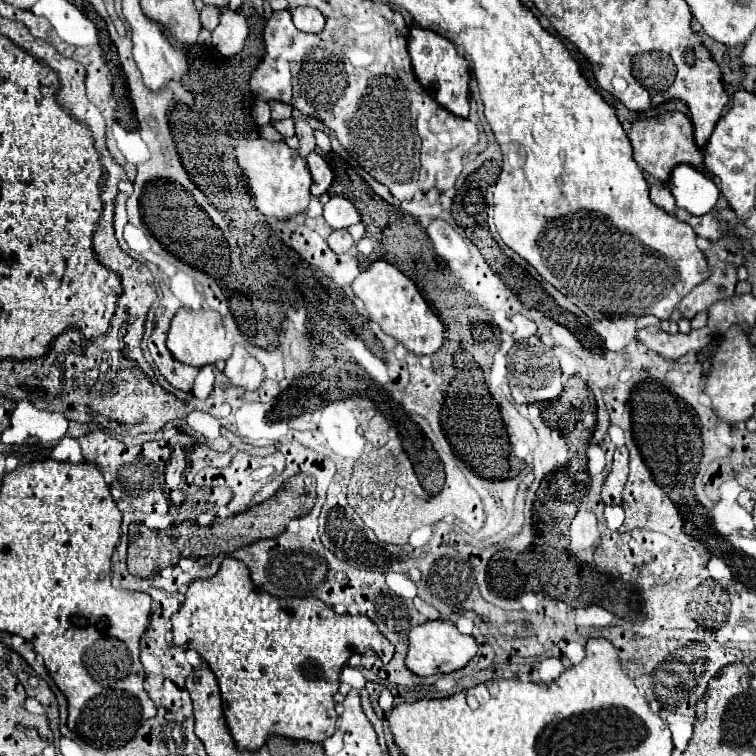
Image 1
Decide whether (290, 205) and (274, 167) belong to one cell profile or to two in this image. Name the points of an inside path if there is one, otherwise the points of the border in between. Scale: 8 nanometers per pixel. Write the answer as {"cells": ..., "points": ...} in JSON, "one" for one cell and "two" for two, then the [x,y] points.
{"cells":"one","points":[[284,187]]}

